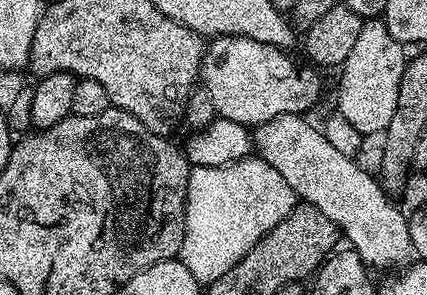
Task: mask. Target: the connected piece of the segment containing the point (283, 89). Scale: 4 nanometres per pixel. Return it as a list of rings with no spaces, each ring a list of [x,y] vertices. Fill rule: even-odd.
[[[226,35],[212,38],[205,50],[205,58],[201,60],[200,80],[214,103],[216,116],[246,127],[258,127],[292,113],[308,114],[308,109],[321,97],[321,77],[312,64],[296,65],[285,53],[288,52],[282,46],[259,43],[250,37]]]

